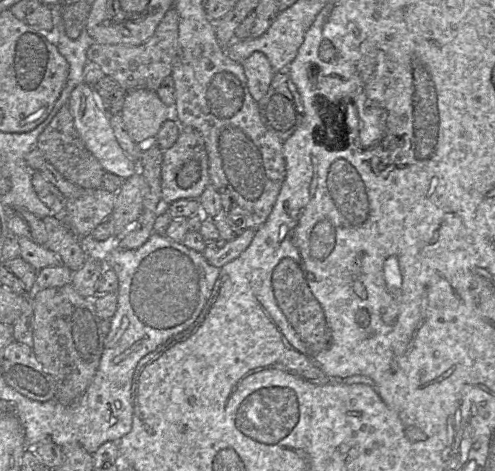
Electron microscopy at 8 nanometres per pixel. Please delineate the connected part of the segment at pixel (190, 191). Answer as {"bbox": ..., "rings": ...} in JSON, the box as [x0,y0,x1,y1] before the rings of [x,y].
{"bbox":[161,127,211,205],"rings":[[[181,127],[175,144],[163,151],[161,171],[162,203],[170,205],[180,199],[199,199],[211,183],[209,157],[203,136],[191,127]]]}

